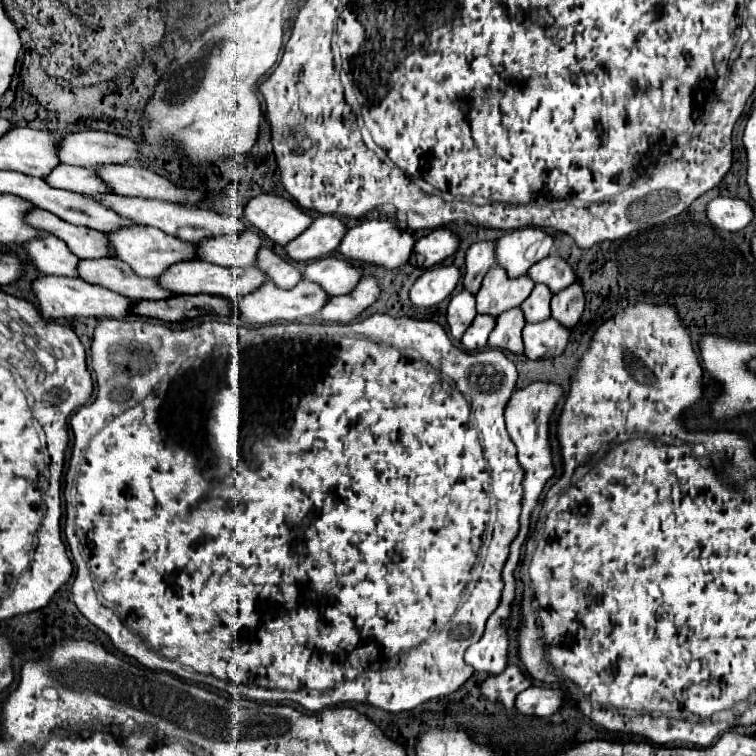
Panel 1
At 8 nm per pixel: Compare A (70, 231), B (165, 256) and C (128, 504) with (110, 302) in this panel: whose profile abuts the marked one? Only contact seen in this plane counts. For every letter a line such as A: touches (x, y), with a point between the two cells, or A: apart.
A: apart
B: apart
C: touches (115, 317)

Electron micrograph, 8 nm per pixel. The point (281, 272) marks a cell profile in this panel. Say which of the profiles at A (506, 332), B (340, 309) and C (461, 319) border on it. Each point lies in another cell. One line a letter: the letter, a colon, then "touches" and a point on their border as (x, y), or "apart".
A: apart
B: apart
C: apart

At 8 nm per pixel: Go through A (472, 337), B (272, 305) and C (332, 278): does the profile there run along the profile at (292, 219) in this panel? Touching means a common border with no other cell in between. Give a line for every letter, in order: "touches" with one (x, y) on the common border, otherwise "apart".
A: apart
B: apart
C: apart

